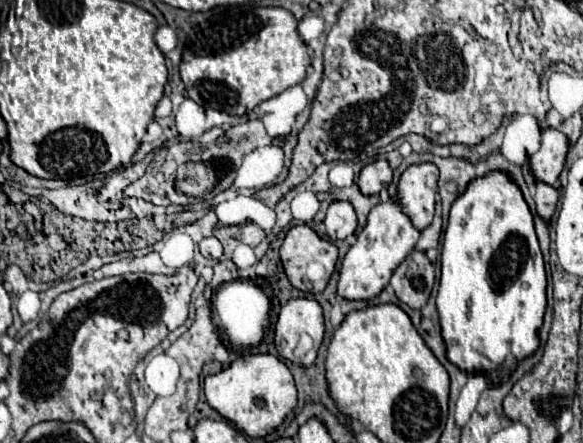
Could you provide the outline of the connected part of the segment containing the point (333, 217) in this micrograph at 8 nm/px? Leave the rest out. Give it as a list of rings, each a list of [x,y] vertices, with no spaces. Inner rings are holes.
[[[333,201],[327,209],[323,223],[331,241],[353,235],[357,227],[357,215],[353,205],[349,201]]]

